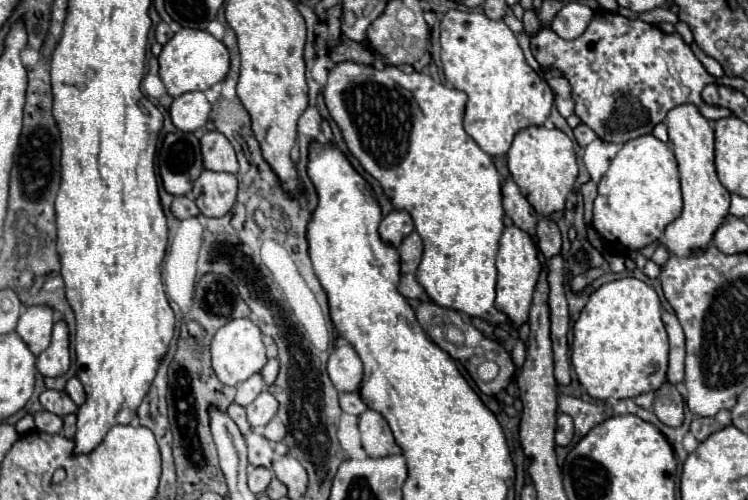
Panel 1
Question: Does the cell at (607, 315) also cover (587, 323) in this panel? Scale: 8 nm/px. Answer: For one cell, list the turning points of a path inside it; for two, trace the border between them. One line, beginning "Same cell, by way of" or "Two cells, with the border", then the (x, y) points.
Same cell, by way of (597, 319)

